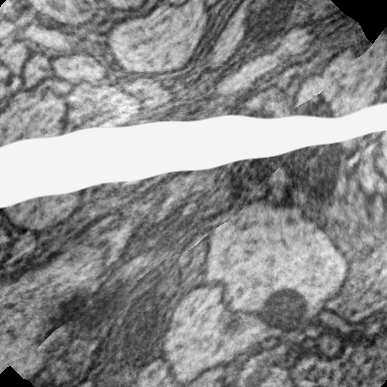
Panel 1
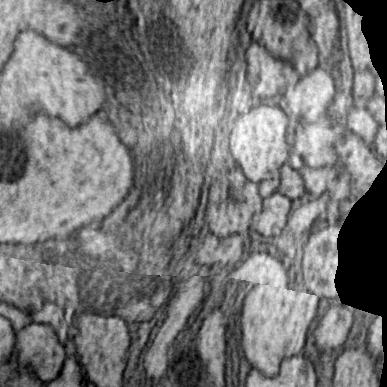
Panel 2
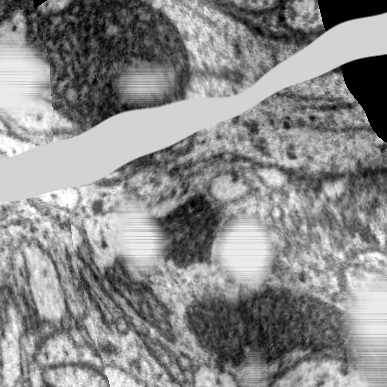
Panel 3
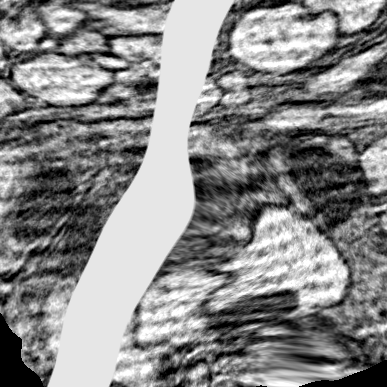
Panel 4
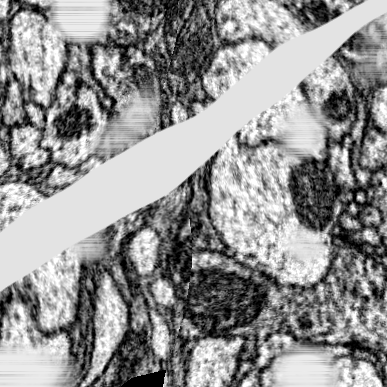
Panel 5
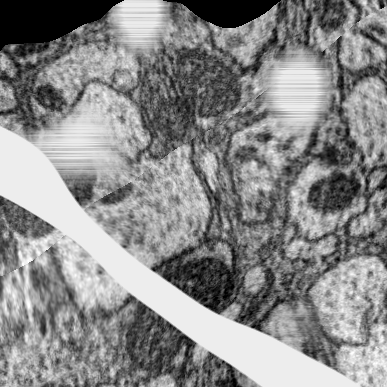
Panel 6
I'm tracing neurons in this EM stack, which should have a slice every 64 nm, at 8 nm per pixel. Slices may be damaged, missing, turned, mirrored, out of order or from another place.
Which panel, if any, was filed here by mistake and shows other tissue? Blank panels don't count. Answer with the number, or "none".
3

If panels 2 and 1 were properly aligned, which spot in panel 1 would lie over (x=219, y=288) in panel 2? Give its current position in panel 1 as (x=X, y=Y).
(x=201, y=83)

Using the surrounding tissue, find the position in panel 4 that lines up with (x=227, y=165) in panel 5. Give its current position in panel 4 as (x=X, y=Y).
(x=256, y=250)

